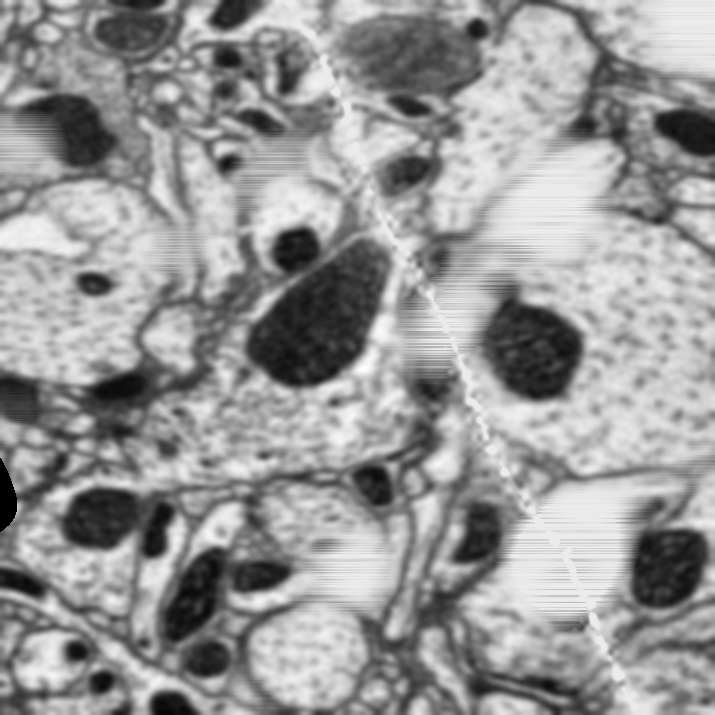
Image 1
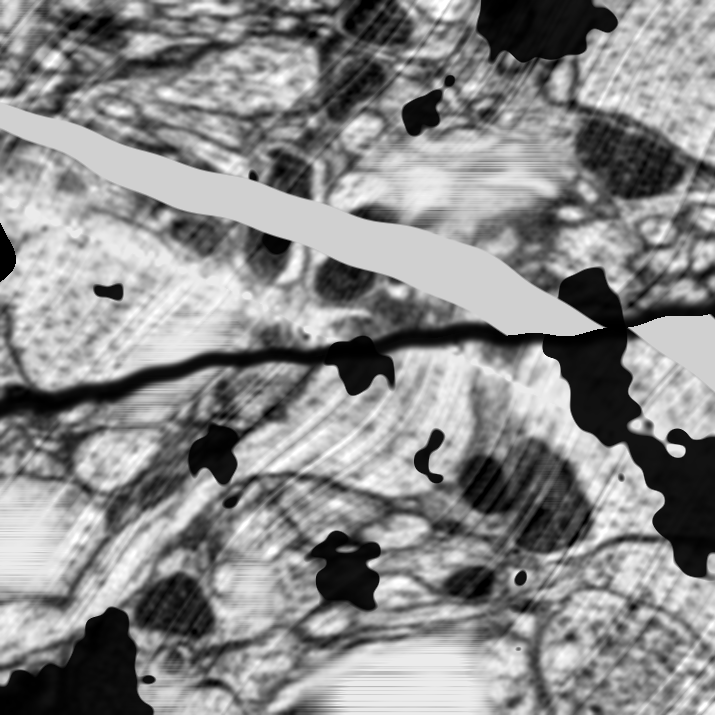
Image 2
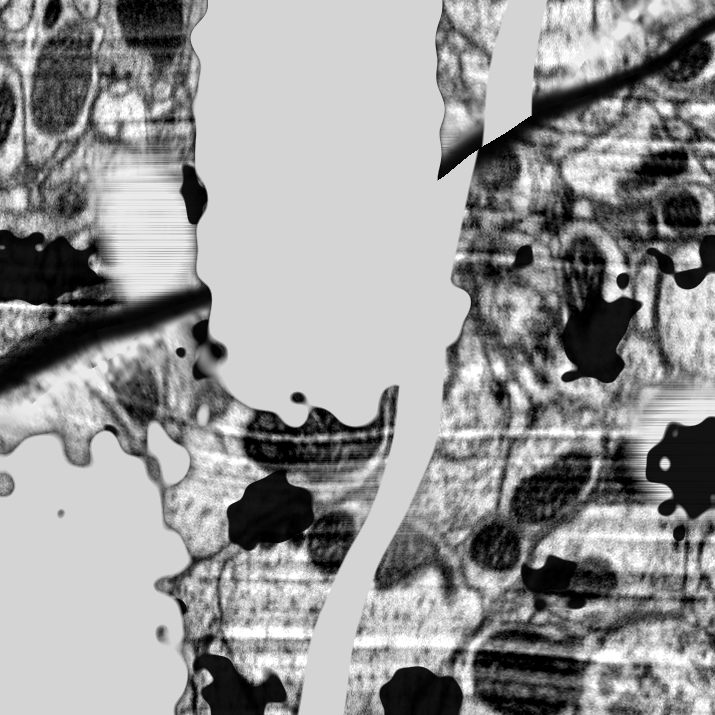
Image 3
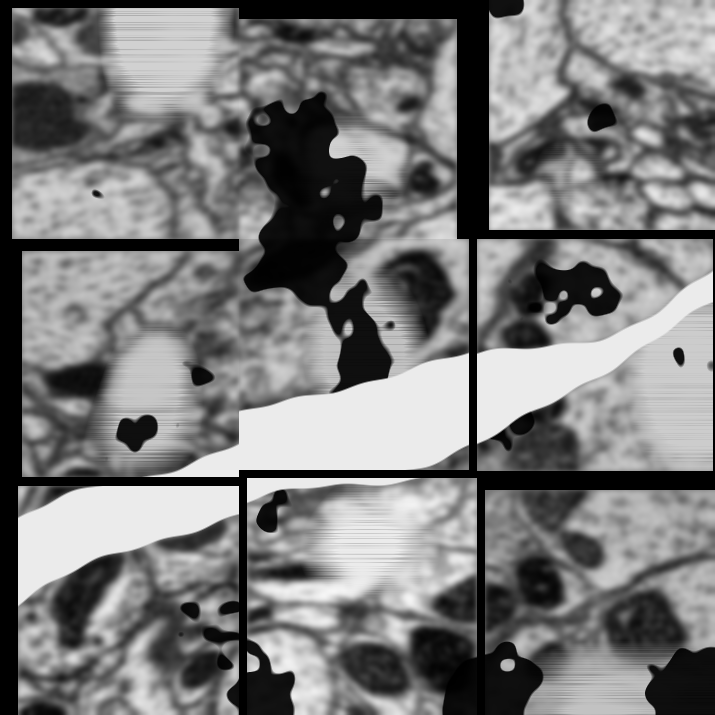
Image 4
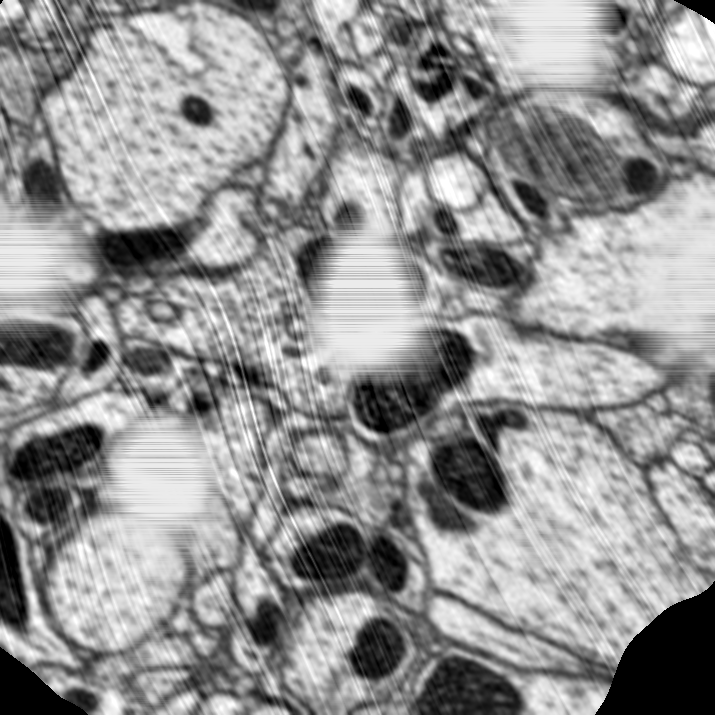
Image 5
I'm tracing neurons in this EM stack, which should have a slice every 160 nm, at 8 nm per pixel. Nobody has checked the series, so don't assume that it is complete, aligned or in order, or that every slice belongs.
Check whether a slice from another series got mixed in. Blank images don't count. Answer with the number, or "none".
none

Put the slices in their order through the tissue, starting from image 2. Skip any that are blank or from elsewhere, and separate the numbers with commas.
2, 4, 3, 5, 1

